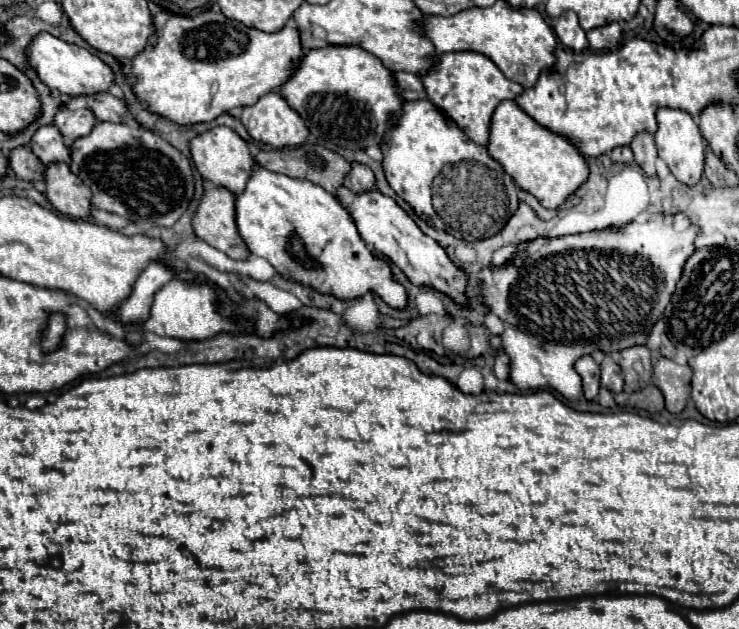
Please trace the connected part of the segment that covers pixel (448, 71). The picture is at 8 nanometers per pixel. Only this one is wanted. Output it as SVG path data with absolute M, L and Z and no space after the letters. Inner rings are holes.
M472 51L436 55L434 65L430 65L430 69L420 75L420 79L428 93L428 99L478 145L484 145L488 141L488 123L498 103L502 99L514 99L522 93L522 87L506 79L486 55Z

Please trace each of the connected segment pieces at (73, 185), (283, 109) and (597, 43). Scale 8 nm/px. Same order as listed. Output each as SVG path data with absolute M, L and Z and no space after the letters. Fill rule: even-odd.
M50 163L44 171L46 177L46 199L62 215L72 219L88 219L90 215L90 195L88 187L68 171L66 163Z
M276 91L262 95L252 107L244 107L240 119L252 139L272 147L298 147L308 137L300 115Z
M610 23L606 27L592 29L586 35L588 35L588 43L590 43L592 49L614 51L618 47L618 43L620 43L620 25L618 23Z

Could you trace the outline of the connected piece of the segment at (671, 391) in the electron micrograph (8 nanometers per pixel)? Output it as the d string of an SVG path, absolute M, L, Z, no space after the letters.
M660 357L654 363L652 383L664 393L666 409L670 413L682 413L690 399L690 379L692 369L688 365L678 365L672 359Z

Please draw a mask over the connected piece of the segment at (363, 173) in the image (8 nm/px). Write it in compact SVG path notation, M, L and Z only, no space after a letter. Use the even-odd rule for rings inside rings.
M350 163L350 165L352 165L352 169L344 177L344 185L348 189L356 191L356 193L374 189L374 173L372 173L372 169L362 165L362 163Z

